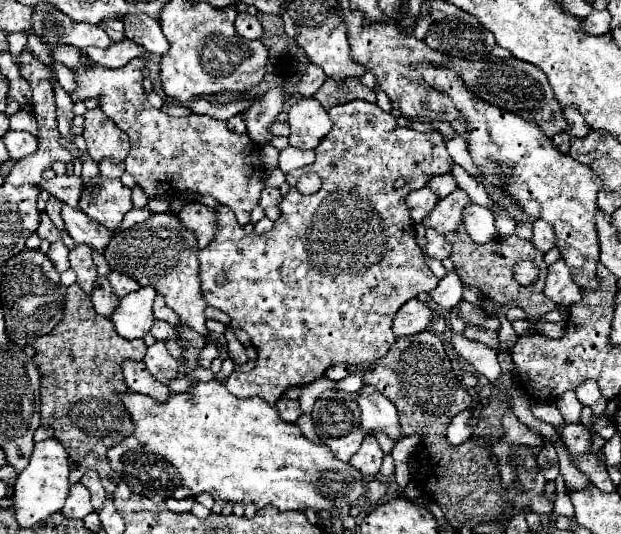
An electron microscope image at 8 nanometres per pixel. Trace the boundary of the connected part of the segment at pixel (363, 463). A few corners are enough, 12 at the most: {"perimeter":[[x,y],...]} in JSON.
{"perimeter":[[368,435],[350,459],[366,477],[380,473],[382,449]]}

